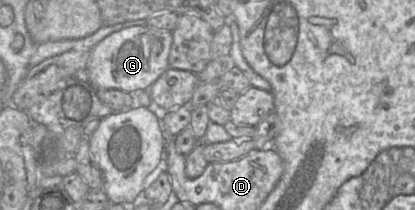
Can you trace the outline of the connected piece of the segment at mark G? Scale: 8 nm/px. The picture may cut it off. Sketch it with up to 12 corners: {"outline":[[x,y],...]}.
{"outline":[[134,26],[90,51],[95,90],[148,90],[172,32]]}

